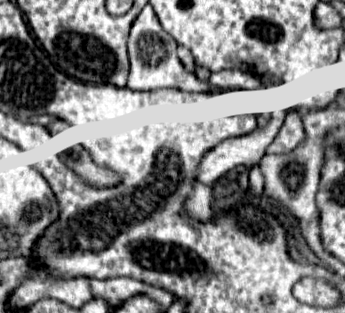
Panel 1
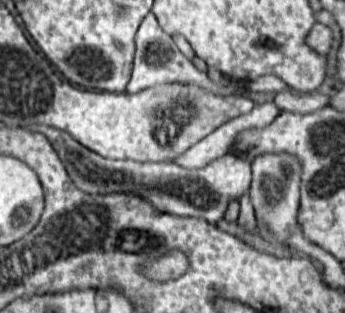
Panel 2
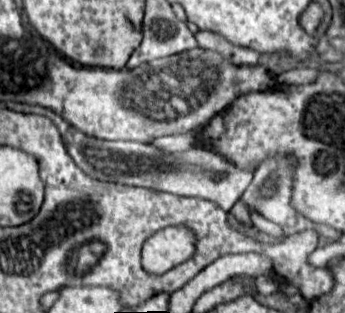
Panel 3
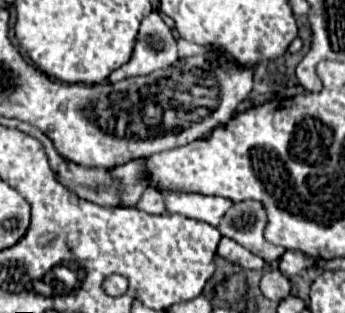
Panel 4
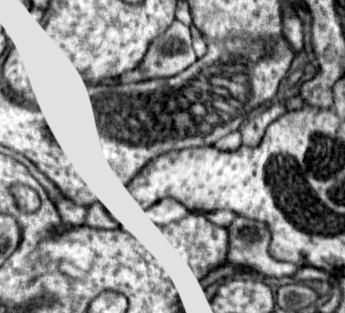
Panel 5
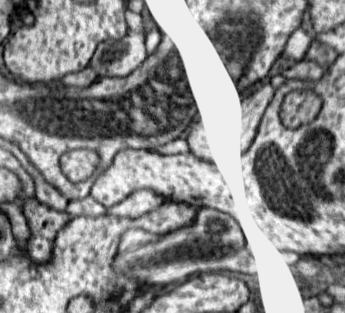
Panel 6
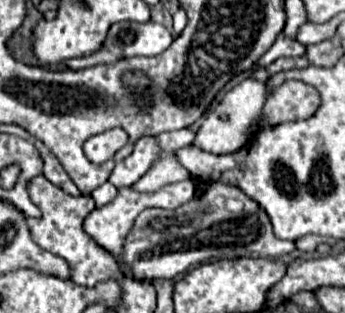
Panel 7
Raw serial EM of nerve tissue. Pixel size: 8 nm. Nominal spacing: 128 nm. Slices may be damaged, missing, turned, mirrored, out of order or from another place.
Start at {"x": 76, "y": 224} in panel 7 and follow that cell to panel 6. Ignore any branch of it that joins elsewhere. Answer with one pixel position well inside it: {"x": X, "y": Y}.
{"x": 44, "y": 224}

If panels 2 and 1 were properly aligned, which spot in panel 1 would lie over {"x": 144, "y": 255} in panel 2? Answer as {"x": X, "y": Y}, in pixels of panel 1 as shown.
{"x": 147, "y": 266}

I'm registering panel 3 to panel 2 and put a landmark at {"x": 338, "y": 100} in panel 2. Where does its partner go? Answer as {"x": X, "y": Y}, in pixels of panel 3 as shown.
{"x": 344, "y": 75}

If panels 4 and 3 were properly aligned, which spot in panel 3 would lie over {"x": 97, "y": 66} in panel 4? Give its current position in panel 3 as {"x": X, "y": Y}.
{"x": 103, "y": 47}

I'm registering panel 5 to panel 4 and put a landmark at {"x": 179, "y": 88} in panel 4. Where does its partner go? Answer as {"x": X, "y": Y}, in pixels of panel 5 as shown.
{"x": 209, "y": 93}

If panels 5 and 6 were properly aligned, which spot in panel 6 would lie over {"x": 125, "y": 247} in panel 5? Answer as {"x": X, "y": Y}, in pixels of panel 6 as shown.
{"x": 115, "y": 236}

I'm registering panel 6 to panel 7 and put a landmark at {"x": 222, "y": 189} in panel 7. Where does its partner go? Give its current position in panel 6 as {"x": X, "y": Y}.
{"x": 204, "y": 202}

